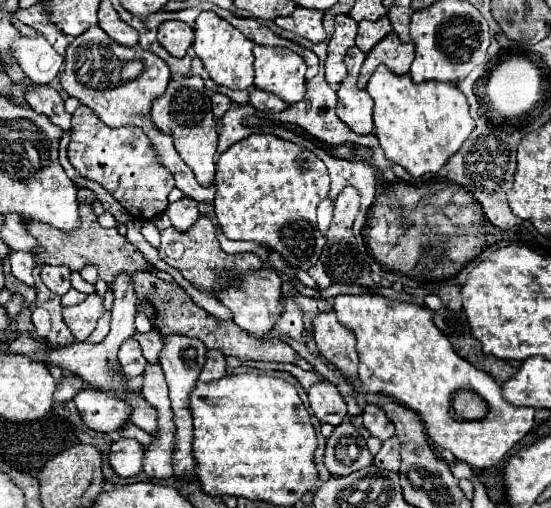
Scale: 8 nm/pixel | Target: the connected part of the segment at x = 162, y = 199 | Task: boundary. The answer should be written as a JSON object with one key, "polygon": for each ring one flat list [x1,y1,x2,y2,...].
{"polygon":[[80,105,72,115,72,129,68,159,82,177,100,183,138,221,148,221,168,207,168,193,174,187,174,179,172,173,156,161,150,139,142,129,112,129,84,105]]}

